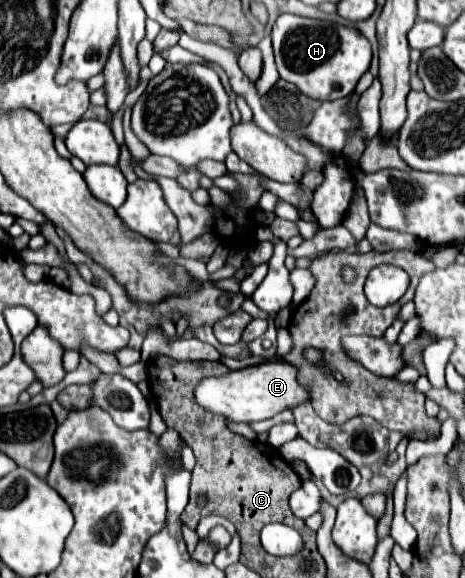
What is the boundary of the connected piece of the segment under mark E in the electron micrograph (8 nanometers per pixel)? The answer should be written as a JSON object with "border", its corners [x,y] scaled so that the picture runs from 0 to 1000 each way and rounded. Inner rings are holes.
{"border":[[[585,623],[551,633],[533,633],[520,640],[490,644],[486,651],[452,651],[439,654],[422,671],[422,696],[460,713],[482,716],[490,727],[508,730],[555,730],[594,720],[606,709],[628,709],[632,702],[667,692],[667,678],[658,668],[641,661],[641,637],[632,630]]]}

